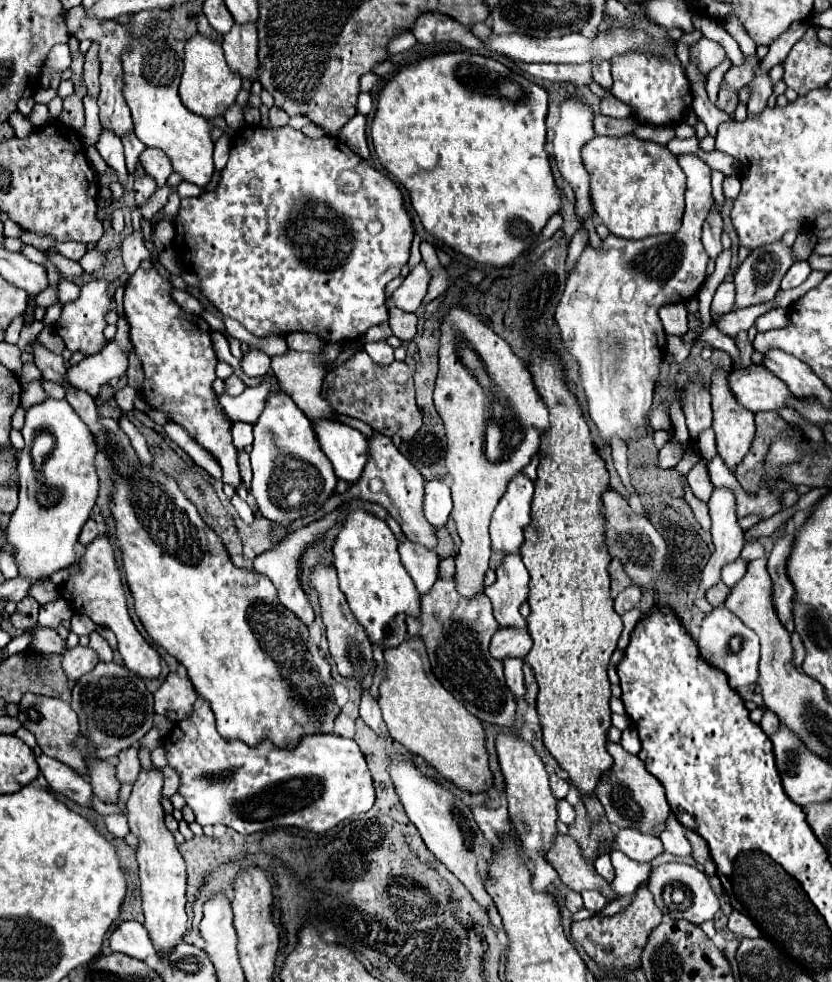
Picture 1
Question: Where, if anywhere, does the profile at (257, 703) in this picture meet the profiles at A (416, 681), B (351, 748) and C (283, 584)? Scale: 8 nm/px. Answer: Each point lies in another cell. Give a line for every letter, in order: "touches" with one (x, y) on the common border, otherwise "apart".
A: apart
B: touches (261, 739)
C: touches (279, 600)

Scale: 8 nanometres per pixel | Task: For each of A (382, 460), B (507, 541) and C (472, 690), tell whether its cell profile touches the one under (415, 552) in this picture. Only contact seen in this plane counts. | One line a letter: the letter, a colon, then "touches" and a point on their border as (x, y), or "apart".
A: touches (417, 543)
B: apart
C: touches (431, 587)

